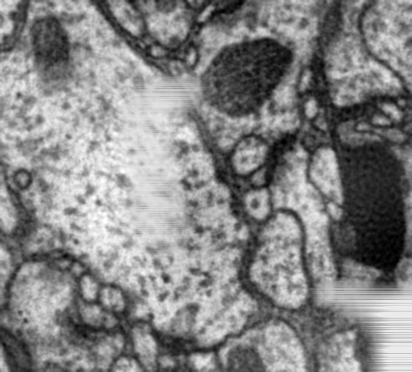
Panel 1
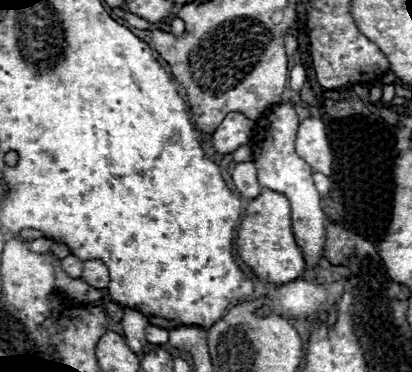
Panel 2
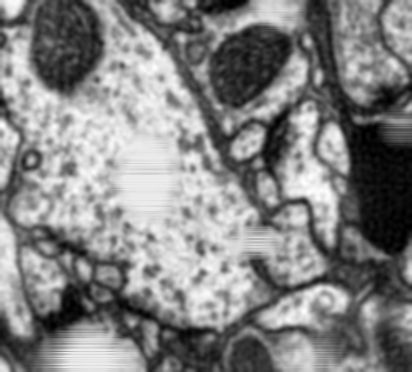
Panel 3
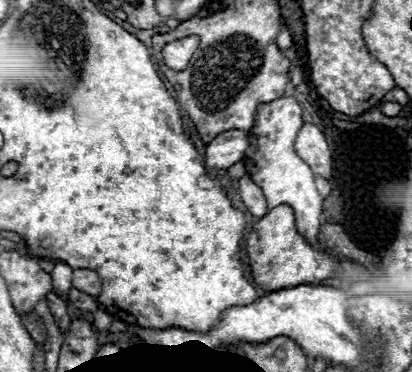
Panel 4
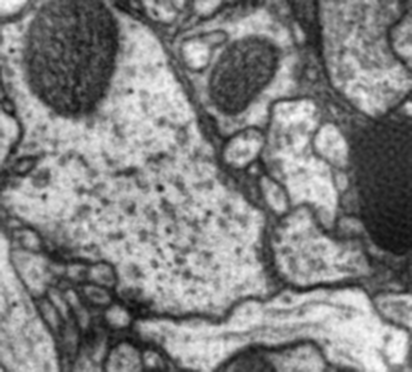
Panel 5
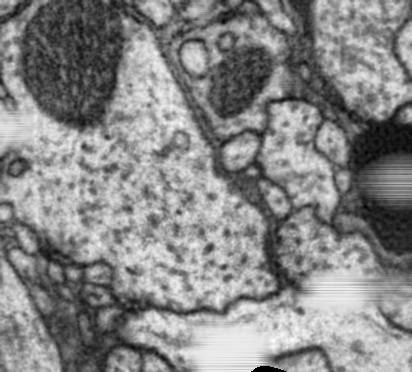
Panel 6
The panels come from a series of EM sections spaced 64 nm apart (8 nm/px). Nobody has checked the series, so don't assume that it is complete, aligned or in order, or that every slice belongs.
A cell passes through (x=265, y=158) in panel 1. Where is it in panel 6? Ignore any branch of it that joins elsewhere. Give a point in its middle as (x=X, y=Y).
(x=238, y=154)

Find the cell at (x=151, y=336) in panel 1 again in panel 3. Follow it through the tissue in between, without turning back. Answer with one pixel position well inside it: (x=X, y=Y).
(x=150, y=329)

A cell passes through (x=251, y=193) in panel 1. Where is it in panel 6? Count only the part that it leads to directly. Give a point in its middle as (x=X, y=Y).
(x=277, y=200)

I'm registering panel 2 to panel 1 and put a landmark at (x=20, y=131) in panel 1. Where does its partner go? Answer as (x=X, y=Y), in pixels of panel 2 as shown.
(x=6, y=108)

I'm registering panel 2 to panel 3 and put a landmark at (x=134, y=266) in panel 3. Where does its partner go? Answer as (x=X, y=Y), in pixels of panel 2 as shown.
(x=118, y=264)

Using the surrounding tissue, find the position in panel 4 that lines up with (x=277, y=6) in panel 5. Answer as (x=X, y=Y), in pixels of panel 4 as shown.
(x=256, y=9)

